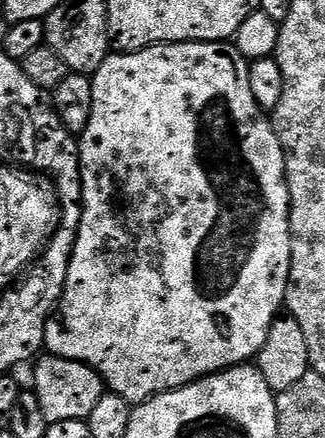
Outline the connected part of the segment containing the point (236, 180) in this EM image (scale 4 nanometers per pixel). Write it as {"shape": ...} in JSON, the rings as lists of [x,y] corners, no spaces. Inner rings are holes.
{"shape":[[[198,42],[196,44],[154,44],[151,48],[145,48],[142,52],[122,52],[110,54],[105,59],[103,66],[93,73],[93,105],[91,106],[91,122],[87,122],[87,130],[83,130],[79,137],[79,155],[81,157],[81,221],[75,238],[73,253],[67,266],[67,278],[65,288],[61,291],[60,301],[55,309],[55,314],[50,315],[45,324],[45,348],[52,355],[71,358],[75,362],[90,364],[105,382],[108,391],[127,398],[129,403],[136,406],[152,396],[158,396],[164,392],[174,392],[176,388],[182,388],[201,380],[204,376],[213,376],[217,372],[223,372],[226,368],[236,368],[252,361],[260,352],[263,342],[267,342],[267,334],[271,330],[274,320],[277,319],[285,303],[285,291],[289,281],[289,267],[291,266],[291,238],[289,233],[289,187],[285,185],[285,151],[281,149],[281,143],[277,137],[277,131],[267,119],[266,113],[261,111],[255,102],[255,94],[251,94],[251,82],[249,81],[250,61],[239,54],[229,42]]]}

